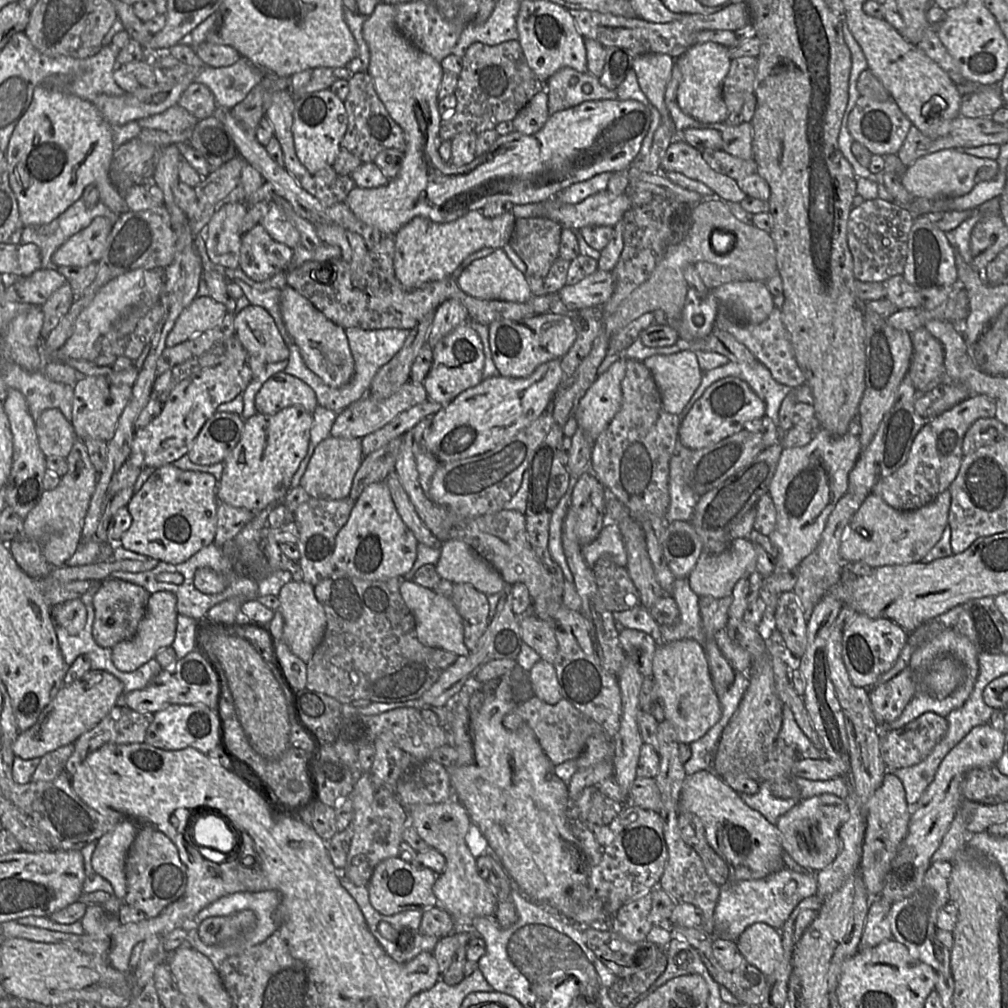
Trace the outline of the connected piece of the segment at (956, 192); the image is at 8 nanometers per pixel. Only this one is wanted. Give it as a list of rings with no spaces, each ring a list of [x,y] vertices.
[[[950,148],[928,154],[906,166],[899,181],[913,197],[955,198],[969,193],[980,182],[994,179],[999,170],[997,160],[975,157]]]

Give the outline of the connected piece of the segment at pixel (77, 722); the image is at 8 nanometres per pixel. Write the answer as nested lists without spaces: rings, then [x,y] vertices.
[[[89,670],[81,678],[63,685],[37,722],[19,733],[13,745],[15,756],[22,759],[41,758],[61,746],[74,743],[82,734],[93,729],[124,693],[123,683],[104,670]]]

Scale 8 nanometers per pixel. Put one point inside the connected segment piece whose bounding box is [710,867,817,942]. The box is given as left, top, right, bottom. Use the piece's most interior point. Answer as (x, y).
(771, 899)

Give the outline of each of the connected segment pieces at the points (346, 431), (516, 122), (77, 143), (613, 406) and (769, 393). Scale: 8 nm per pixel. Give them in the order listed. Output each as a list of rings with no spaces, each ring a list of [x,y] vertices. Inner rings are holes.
[[[410,380],[385,399],[376,399],[367,393],[338,413],[331,427],[330,436],[347,439],[362,438],[392,421],[402,411],[425,401],[427,398],[423,382],[414,383]]]
[[[540,91],[513,119],[514,132],[533,135],[542,129],[549,117],[547,91]]]
[[[46,85],[36,86],[32,102],[14,128],[5,151],[9,184],[16,196],[23,225],[51,223],[74,202],[81,199],[84,189],[89,185],[97,188],[100,202],[112,212],[129,211],[126,210],[124,195],[112,184],[109,176],[115,148],[112,127],[104,120],[92,102],[51,89]]]
[[[622,356],[618,361],[614,362],[609,369],[598,375],[595,382],[584,394],[579,402],[576,417],[579,427],[581,427],[591,438],[594,443],[598,436],[607,428],[609,423],[619,412],[622,406],[622,381],[626,374],[626,356]]]
[[[758,361],[755,365],[728,362],[723,366],[703,372],[699,387],[678,415],[680,422],[710,385],[729,376],[745,381],[750,389],[765,403],[765,416],[778,424],[781,403],[794,389],[776,382],[768,368]]]

